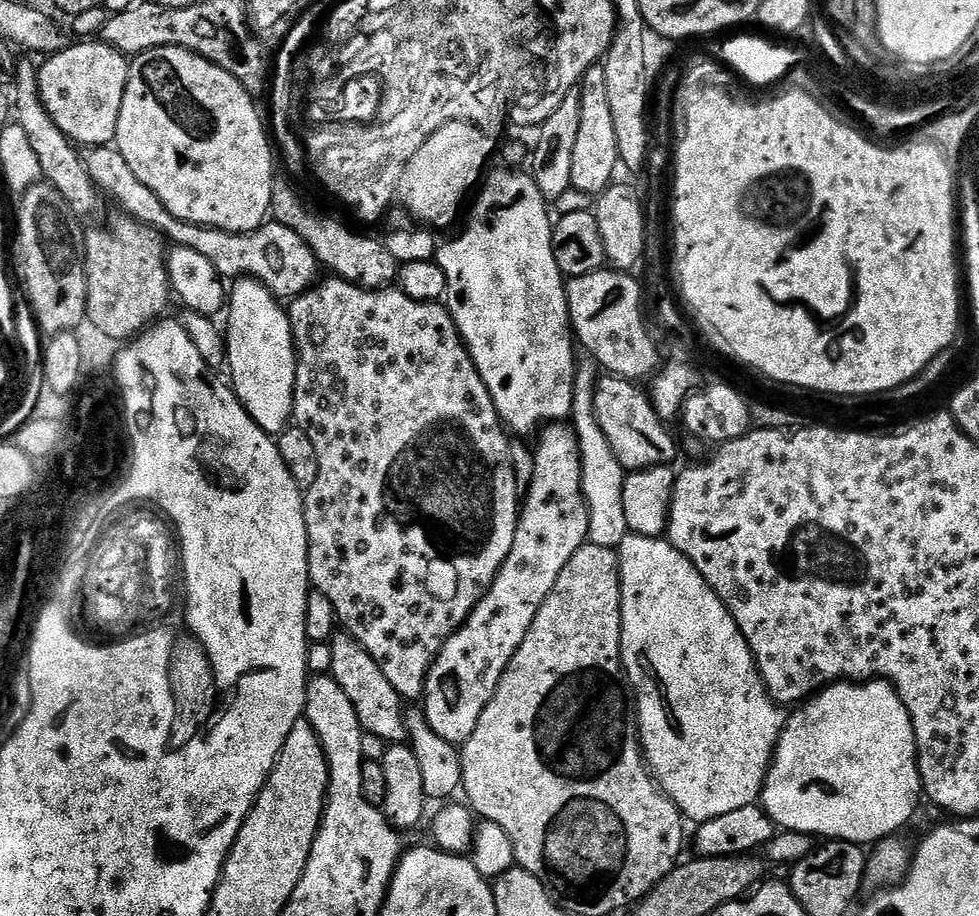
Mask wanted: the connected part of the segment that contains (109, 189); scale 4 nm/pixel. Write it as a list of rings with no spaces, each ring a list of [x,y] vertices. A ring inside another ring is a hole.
[[[113,145],[93,147],[85,157],[85,164],[97,189],[100,189],[106,196],[107,194],[112,196],[125,211],[123,213],[127,217],[141,221],[154,229],[158,229],[158,231],[163,233],[165,239],[173,245],[188,247],[203,254],[203,256],[212,262],[214,268],[225,279],[234,280],[250,277],[251,279],[258,280],[267,286],[276,295],[277,299],[280,300],[296,299],[317,283],[320,276],[318,270],[321,271],[322,266],[317,256],[306,246],[306,242],[298,237],[298,234],[294,233],[294,230],[290,230],[289,227],[282,226],[280,223],[270,220],[265,222],[258,230],[245,233],[219,231],[216,228],[200,228],[196,224],[182,222],[180,219],[174,218],[166,210],[165,206],[162,205],[161,199],[145,183],[138,181],[138,176],[134,174],[130,166],[127,165],[126,160],[122,157],[121,152]]]

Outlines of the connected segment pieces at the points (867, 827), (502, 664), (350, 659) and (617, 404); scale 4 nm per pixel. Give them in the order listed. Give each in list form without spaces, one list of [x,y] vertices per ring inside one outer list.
[[[867,680],[861,682],[839,681],[827,685],[814,697],[811,697],[802,707],[795,709],[792,716],[787,717],[780,740],[776,743],[776,754],[772,757],[772,766],[768,770],[768,776],[764,780],[762,793],[762,807],[770,819],[781,829],[801,830],[811,834],[813,838],[827,838],[829,841],[848,840],[851,844],[872,846],[888,837],[895,837],[912,820],[916,807],[922,801],[922,785],[920,783],[920,762],[917,758],[917,738],[914,722],[902,701],[896,688],[886,680]]]
[[[553,422],[539,433],[538,439],[540,441],[534,444],[534,478],[522,500],[514,546],[476,609],[469,614],[463,626],[445,642],[428,672],[428,681],[424,683],[422,711],[430,730],[434,730],[438,738],[446,738],[446,742],[457,746],[465,744],[470,734],[474,734],[478,718],[482,718],[482,710],[486,710],[490,698],[494,698],[494,690],[502,674],[508,669],[518,646],[522,646],[542,602],[546,602],[550,590],[554,590],[558,574],[566,570],[566,562],[570,562],[570,558],[574,558],[574,554],[578,554],[578,550],[588,543],[590,514],[582,490],[582,462],[576,429],[564,422]]]
[[[347,630],[337,631],[330,643],[330,675],[338,682],[338,686],[342,686],[342,690],[346,690],[358,714],[358,722],[364,727],[365,732],[382,738],[385,745],[405,743],[408,739],[408,727],[404,721],[406,704],[401,700],[398,690],[390,686],[386,674],[382,674],[382,666],[378,666],[378,662],[370,658],[366,646],[357,642]]]
[[[611,374],[601,375],[596,381],[596,417],[625,473],[671,465],[676,456],[676,440],[668,433],[669,425],[656,413],[651,395],[640,388],[643,387],[639,383]]]

